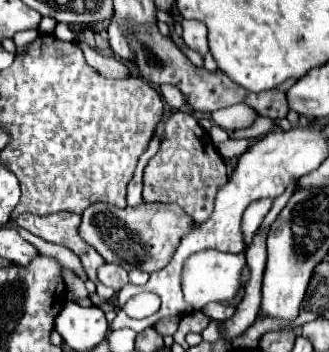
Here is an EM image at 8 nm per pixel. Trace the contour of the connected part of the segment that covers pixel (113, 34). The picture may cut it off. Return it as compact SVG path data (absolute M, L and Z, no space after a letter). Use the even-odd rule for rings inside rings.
M110 23L108 27L108 43L110 43L110 49L114 51L114 55L118 55L122 61L130 61L132 59L132 51L126 43L126 37L122 33L122 29L118 27L118 23Z

